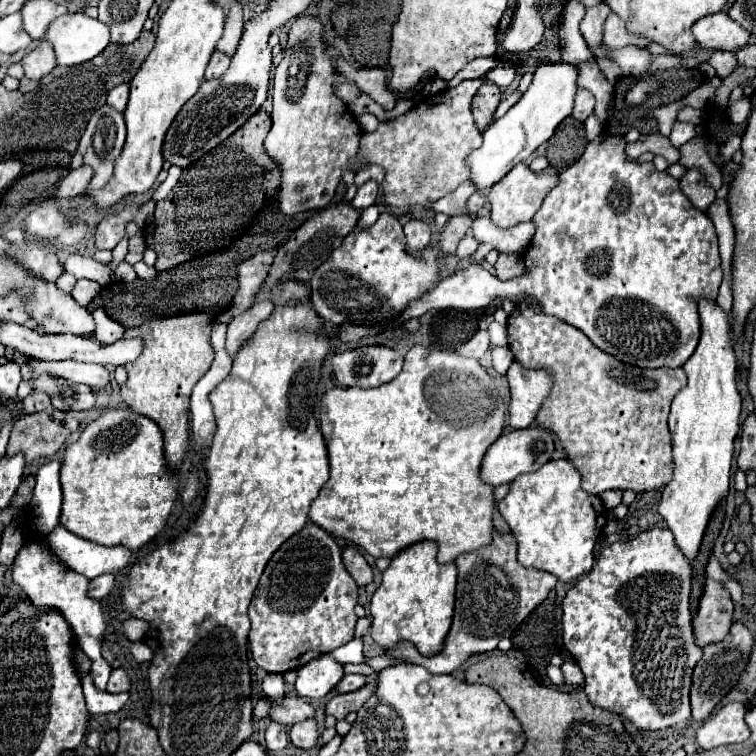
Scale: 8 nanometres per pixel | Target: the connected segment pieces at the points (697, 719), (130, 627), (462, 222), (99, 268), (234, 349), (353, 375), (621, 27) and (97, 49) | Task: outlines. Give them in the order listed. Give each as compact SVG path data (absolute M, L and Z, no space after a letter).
M732 623L732 629L726 635L726 639L722 639L720 643L714 643L710 647L704 647L704 655L696 663L694 673L692 673L690 707L692 707L694 723L702 723L720 705L720 701L730 693L730 689L738 683L740 675L744 673L744 669L748 665L752 645L754 645L754 635L742 623Z
M136 617L126 619L122 625L124 625L124 633L130 637L130 641L144 641L144 635L150 629L150 623L148 621L136 619Z
M456 215L448 221L448 225L444 227L444 231L440 233L440 239L438 239L440 249L442 249L444 255L456 253L456 245L464 237L464 233L472 225L472 221L474 221L472 215Z
M68 255L68 259L64 261L64 269L74 275L76 279L92 279L98 281L100 285L108 285L114 279L114 273L108 271L108 267L104 263L94 261L92 257L84 257L84 255Z
M260 303L260 305L252 307L250 311L244 311L242 315L232 319L232 323L228 325L228 333L226 333L226 351L230 357L234 357L238 353L242 343L252 335L252 331L258 327L258 323L270 315L270 311L272 311L270 303Z
M360 347L338 353L332 361L336 381L342 387L380 387L402 369L404 357L390 347Z
M610 13L604 21L604 35L602 41L606 47L610 49L622 49L626 45L636 45L636 47L646 47L650 41L644 37L634 37L626 31L626 25L622 23L622 19L618 19L618 15Z
M66 13L50 23L38 43L48 43L54 49L60 67L72 67L100 55L110 43L110 29L84 13Z

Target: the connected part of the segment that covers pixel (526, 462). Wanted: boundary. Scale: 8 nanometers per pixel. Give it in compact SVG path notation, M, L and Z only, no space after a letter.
M526 427L526 429L516 429L504 433L486 453L486 459L482 461L482 481L490 483L492 487L512 483L518 475L538 471L542 465L546 465L552 459L554 453L554 441L550 431L544 427Z

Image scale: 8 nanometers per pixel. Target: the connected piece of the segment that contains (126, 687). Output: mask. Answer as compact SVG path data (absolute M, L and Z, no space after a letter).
M122 667L112 669L112 675L110 675L110 681L108 681L106 691L108 691L108 693L122 693L122 691L130 691L130 677L128 677L126 669L122 669Z

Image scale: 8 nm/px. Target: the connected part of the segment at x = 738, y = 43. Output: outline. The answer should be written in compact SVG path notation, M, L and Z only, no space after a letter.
M718 13L698 19L698 23L694 23L694 37L702 49L736 51L748 43L750 33L734 23L728 13Z

